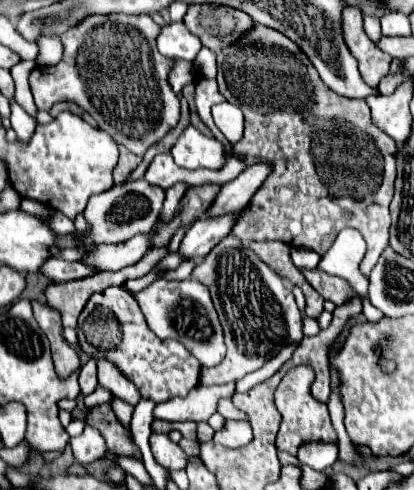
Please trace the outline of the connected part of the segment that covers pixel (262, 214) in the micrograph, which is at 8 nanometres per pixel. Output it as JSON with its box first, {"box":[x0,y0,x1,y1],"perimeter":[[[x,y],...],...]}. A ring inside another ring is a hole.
{"box":[218,24,396,276],"perimeter":[[[256,24],[252,32],[218,54],[218,88],[226,102],[236,104],[244,112],[244,134],[236,144],[230,144],[232,156],[240,156],[246,166],[266,162],[272,168],[264,184],[240,212],[232,234],[242,242],[280,240],[294,248],[308,248],[318,256],[324,256],[336,234],[344,226],[352,226],[360,230],[368,244],[366,256],[360,264],[360,272],[368,276],[376,266],[384,246],[388,246],[388,204],[394,194],[396,178],[396,142],[372,126],[368,104],[364,100],[348,100],[332,94],[332,90],[320,82],[320,76],[308,58],[304,58],[304,52],[290,38],[260,24]],[[374,204],[376,220],[368,218],[368,208]]]}

